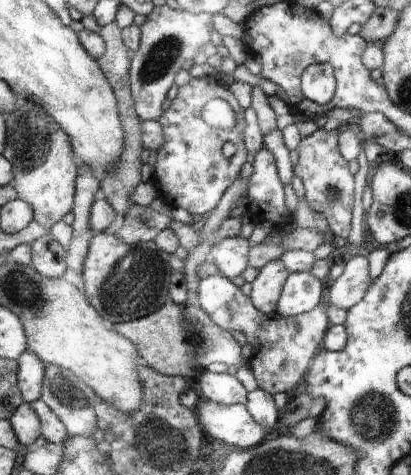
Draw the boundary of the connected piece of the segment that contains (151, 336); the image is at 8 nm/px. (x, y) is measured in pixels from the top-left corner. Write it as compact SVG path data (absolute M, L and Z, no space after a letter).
M170 301L158 312L145 318L114 324L112 327L140 348L143 362L151 368L166 375L189 377L198 382L204 373L204 367L198 360L198 354L204 350L204 336L192 326L186 310L188 305Z

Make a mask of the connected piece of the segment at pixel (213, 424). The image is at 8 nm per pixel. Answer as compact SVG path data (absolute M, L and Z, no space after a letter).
M208 400L197 407L205 433L241 449L252 449L271 436L244 404L230 406Z

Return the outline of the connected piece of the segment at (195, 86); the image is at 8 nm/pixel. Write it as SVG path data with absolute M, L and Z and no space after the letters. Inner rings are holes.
M217 76L193 78L187 85L179 90L179 95L173 100L173 105L160 118L160 123L165 130L166 143L159 151L158 160L155 164L154 178L162 197L172 207L183 207L193 214L204 214L213 212L225 199L226 192L230 191L242 176L242 164L246 161L245 142L245 110L240 106L236 94L230 87L221 86ZM222 99L230 102L236 114L238 114L238 126L232 130L222 130L210 126L204 118L202 111L210 100ZM210 134L218 134L225 143L232 143L237 151L231 158L214 160L206 154L198 154L198 144L204 142Z

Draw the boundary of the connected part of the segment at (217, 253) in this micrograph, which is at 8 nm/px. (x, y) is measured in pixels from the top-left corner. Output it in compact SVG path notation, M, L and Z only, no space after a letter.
M242 236L218 239L212 255L223 275L230 279L240 276L249 264L250 245Z

